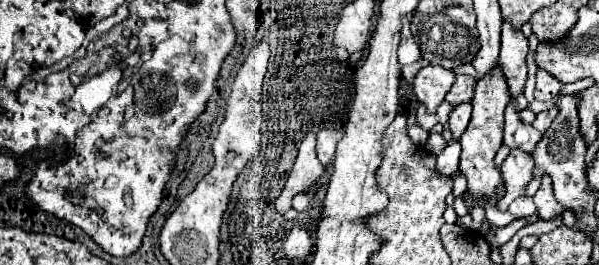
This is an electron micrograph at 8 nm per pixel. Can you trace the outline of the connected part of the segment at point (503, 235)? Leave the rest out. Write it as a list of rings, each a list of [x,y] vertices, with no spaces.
[[[535,213],[526,218],[521,217],[521,219],[515,219],[515,221],[511,221],[507,227],[491,227],[491,237],[487,237],[487,239],[489,239],[489,245],[491,245],[491,247],[501,247],[501,245],[507,243],[521,227],[539,220],[540,218],[537,213]]]

